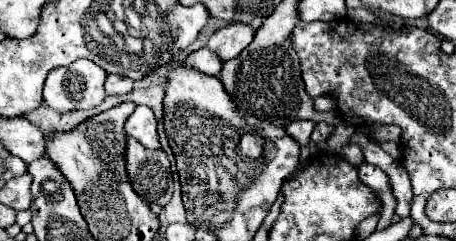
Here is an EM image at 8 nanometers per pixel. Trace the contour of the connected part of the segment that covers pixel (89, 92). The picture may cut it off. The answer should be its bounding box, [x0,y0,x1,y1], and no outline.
[44,60,106,114]

